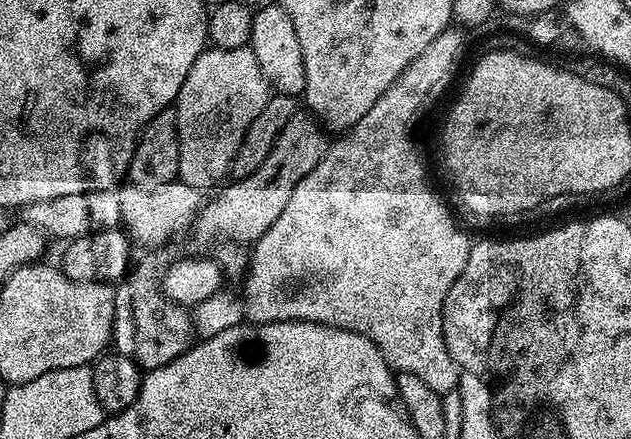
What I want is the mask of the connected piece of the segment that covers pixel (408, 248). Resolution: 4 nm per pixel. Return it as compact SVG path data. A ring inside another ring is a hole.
M457 27L444 29L430 43L427 51L420 53L402 71L399 79L395 79L395 83L391 83L391 87L387 87L387 91L383 91L383 95L377 100L375 107L371 107L371 111L367 111L367 115L363 115L363 119L356 121L351 128L344 130L338 136L341 138L334 145L332 142L326 148L323 159L319 159L315 171L311 171L311 175L299 179L299 187L295 187L295 191L291 191L291 199L287 199L287 207L283 207L279 219L275 219L275 223L271 223L271 227L258 241L252 242L251 252L247 257L247 272L243 278L246 322L258 325L275 321L306 321L307 323L323 323L327 327L355 331L367 339L371 339L371 343L375 343L375 347L379 347L379 351L385 362L389 364L390 369L397 373L419 375L419 379L423 379L423 383L427 383L427 387L431 387L431 391L442 395L454 392L461 384L461 368L451 359L445 346L445 336L441 334L441 312L443 303L447 299L447 291L453 289L454 283L459 279L459 275L467 263L471 238L463 230L457 229L448 207L441 202L440 195L433 190L433 185L429 182L429 173L425 170L425 161L421 158L421 149L417 146L417 141L413 136L417 133L417 124L420 123L421 116L448 91L449 84L452 83L453 76L457 73L457 64L460 63L461 56L465 53L465 37L460 32L464 33Z

